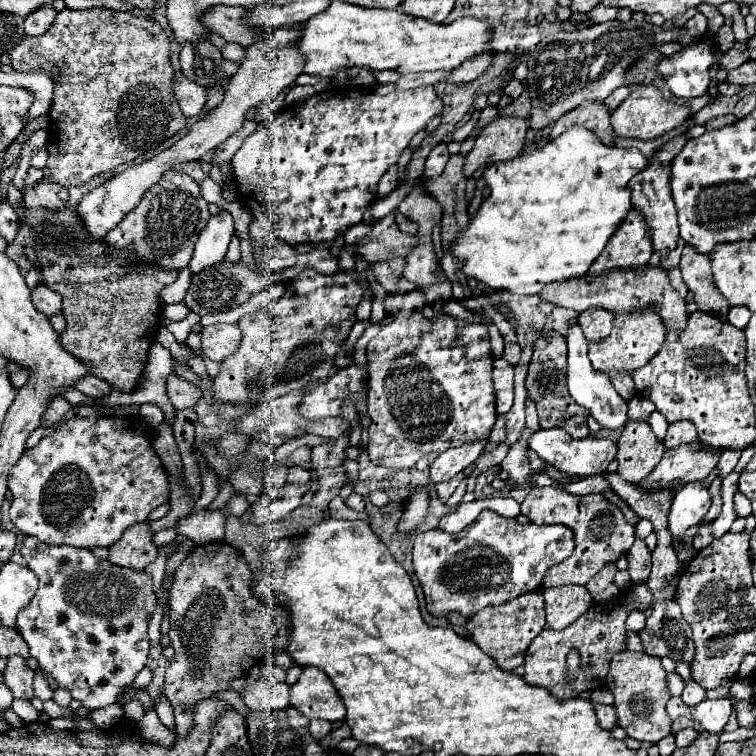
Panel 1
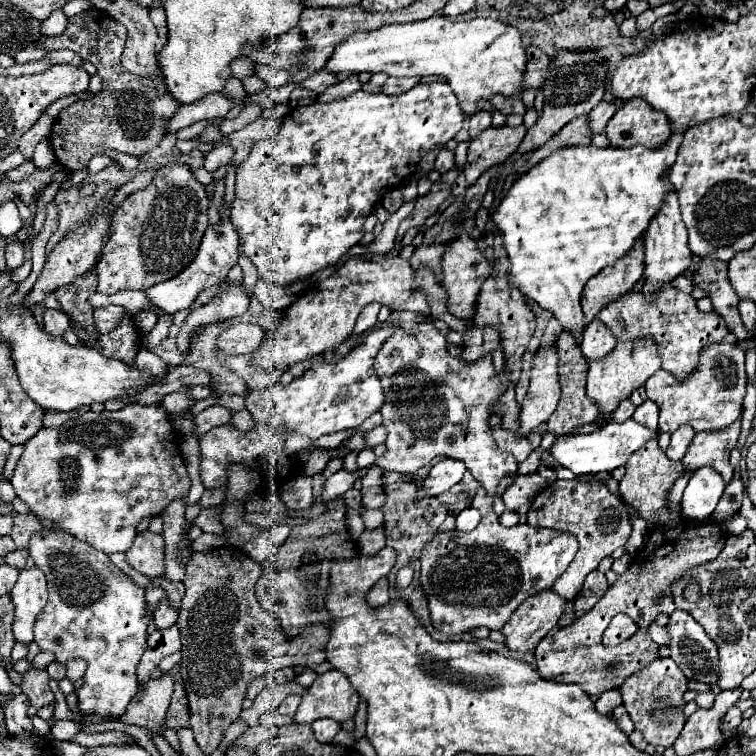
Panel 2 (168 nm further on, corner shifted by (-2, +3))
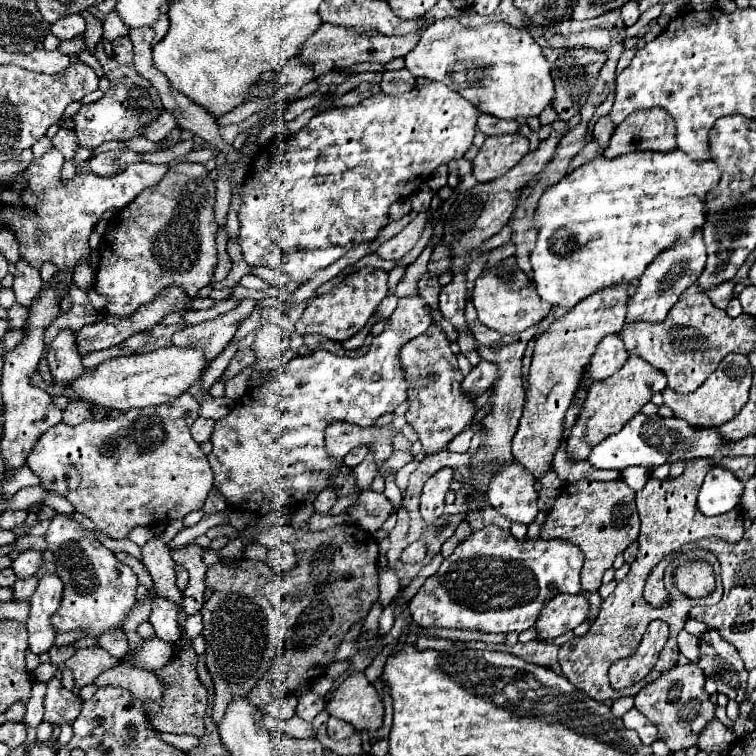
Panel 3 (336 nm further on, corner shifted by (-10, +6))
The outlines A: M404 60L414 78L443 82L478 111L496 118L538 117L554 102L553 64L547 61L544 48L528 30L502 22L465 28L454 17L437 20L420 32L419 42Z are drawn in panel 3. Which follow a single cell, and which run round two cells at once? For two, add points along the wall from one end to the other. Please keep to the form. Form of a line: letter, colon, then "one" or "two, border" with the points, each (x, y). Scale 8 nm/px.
A: one

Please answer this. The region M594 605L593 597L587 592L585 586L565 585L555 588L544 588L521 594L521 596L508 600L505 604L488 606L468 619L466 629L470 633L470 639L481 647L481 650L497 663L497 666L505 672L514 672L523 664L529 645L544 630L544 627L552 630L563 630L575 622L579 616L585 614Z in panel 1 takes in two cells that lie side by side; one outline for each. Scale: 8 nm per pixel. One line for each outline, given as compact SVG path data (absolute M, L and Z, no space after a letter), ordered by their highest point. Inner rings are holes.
M565 585L542 589L545 600L546 627L563 630L594 605L585 586Z
M542 589L521 594L505 604L488 606L466 622L470 639L505 672L514 672L523 664L529 645L546 627L545 600Z

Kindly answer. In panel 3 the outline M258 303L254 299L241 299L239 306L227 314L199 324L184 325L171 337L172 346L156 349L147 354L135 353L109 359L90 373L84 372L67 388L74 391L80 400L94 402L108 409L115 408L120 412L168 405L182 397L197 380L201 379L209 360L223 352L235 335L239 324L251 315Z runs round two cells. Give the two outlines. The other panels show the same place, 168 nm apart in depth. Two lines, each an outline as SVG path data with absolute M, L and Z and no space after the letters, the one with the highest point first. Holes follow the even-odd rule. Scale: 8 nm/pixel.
M241 299L239 306L227 314L199 324L184 325L173 334L171 343L178 347L200 347L206 351L207 359L212 360L229 345L239 324L251 315L258 303L254 299Z
M169 346L155 351L135 353L120 356L102 362L69 385L83 401L94 402L108 409L125 412L129 409L147 409L150 406L168 405L175 399L182 397L201 379L208 367L209 360L206 351L200 347Z

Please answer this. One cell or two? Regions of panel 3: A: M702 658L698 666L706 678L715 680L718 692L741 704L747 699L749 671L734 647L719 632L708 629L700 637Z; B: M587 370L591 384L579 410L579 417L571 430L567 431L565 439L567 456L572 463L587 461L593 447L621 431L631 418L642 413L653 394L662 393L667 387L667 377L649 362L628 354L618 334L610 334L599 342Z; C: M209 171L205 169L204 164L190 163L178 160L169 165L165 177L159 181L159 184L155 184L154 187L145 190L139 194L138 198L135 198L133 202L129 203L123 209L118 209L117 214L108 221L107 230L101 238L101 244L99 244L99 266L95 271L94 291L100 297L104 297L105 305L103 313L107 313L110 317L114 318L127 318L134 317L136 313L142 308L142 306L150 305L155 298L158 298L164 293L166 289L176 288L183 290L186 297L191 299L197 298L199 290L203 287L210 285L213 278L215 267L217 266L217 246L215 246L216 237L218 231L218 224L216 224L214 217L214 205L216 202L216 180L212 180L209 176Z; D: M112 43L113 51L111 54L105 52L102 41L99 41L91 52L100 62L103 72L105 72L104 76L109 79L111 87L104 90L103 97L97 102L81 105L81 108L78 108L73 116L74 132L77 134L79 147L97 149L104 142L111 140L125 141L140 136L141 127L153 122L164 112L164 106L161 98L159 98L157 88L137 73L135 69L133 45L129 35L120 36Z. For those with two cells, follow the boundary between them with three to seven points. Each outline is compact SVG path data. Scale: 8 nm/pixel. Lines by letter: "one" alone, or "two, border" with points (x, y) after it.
A: one
B: two, border (630, 355), (618, 370), (605, 380), (593, 380), (591, 382)
C: one
D: one

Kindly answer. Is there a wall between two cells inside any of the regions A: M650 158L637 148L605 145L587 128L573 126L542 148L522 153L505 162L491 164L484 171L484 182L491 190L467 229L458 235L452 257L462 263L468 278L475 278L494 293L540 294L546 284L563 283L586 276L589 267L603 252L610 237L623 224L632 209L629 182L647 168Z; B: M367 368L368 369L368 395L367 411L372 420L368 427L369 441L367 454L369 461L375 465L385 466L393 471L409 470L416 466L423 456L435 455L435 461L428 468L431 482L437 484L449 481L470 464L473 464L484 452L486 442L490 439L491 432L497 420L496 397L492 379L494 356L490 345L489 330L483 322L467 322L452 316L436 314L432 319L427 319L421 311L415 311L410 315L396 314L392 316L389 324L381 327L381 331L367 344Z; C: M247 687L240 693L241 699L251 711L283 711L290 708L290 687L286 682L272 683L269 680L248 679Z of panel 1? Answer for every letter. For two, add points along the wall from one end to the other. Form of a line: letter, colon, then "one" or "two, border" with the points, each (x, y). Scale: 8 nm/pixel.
A: one
B: two, border (485, 442), (477, 440), (455, 447), (448, 447), (435, 455)
C: one

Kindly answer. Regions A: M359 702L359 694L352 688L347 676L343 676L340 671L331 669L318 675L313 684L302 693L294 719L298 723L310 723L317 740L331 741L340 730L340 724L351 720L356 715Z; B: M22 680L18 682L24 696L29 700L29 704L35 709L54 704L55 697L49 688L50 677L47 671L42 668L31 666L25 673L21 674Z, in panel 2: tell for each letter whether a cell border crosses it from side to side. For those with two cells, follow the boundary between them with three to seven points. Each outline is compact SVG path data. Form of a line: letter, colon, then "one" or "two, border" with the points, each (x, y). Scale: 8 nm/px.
A: two, border (310, 723), (317, 718), (327, 717), (334, 718), (339, 724)
B: one

